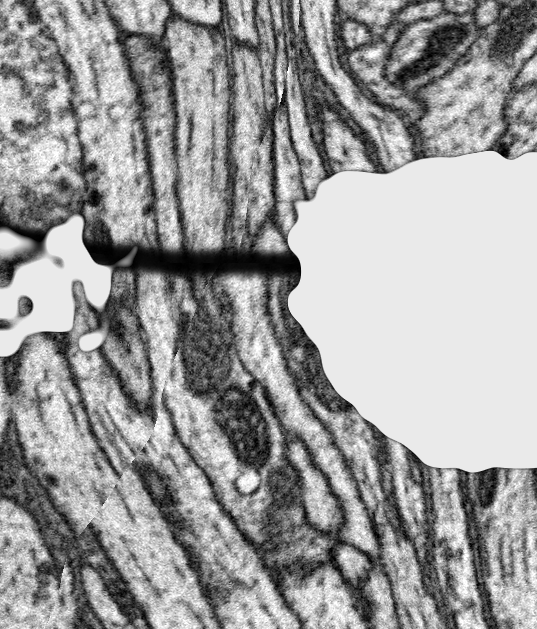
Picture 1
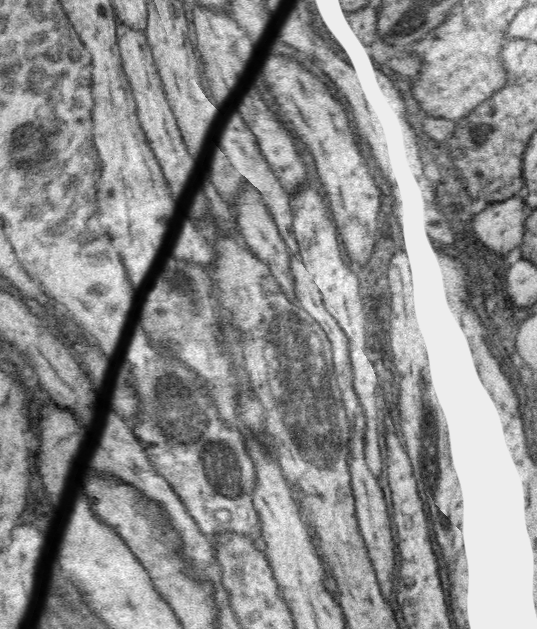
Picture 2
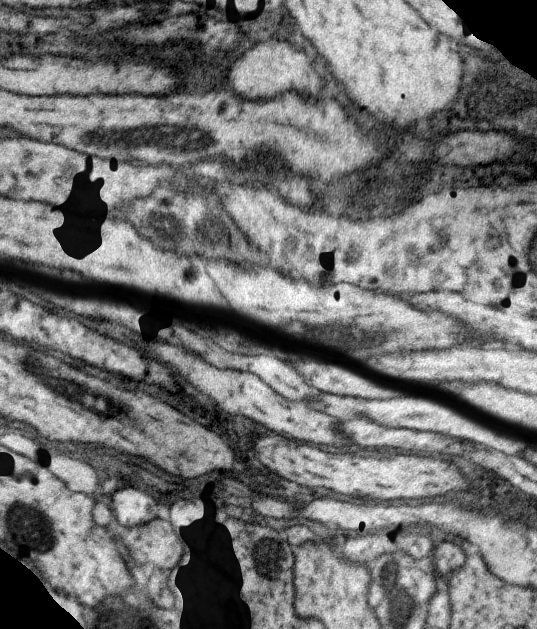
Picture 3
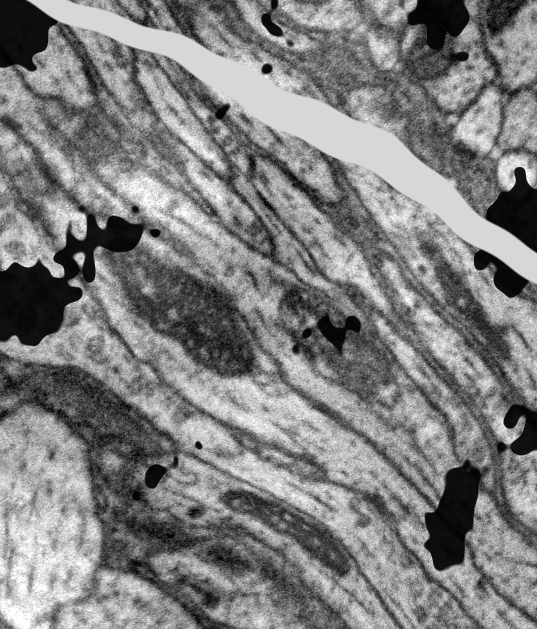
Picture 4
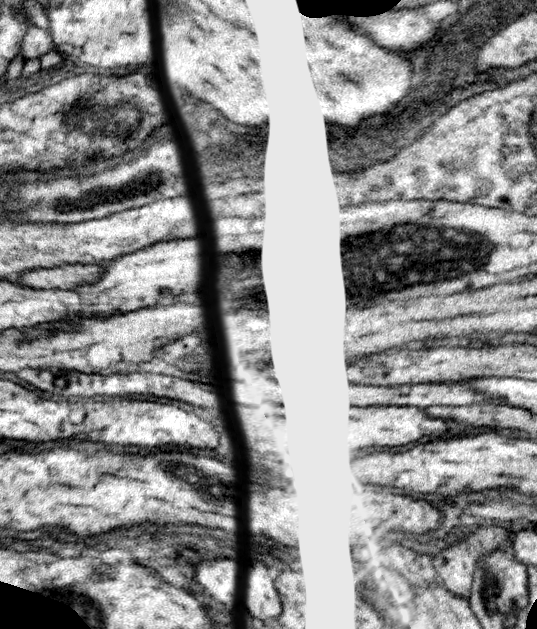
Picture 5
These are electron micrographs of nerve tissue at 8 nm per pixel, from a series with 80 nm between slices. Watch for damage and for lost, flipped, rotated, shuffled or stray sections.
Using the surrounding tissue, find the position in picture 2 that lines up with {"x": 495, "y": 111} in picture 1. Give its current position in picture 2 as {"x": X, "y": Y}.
{"x": 480, "y": 71}

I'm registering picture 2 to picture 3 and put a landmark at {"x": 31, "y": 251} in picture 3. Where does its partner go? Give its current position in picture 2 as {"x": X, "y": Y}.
{"x": 316, "y": 563}

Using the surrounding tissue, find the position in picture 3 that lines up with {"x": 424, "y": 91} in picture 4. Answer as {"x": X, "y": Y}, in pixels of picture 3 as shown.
{"x": 256, "y": 531}

